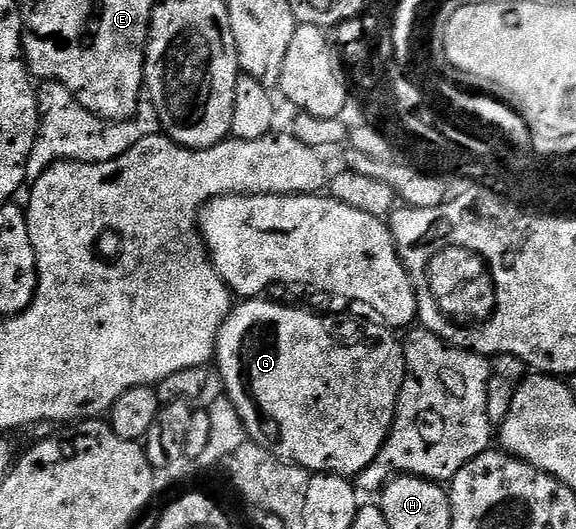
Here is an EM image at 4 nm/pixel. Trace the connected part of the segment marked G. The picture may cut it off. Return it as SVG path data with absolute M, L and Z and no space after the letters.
M245 299L234 304L227 319L217 335L217 352L215 366L221 372L221 381L225 384L224 396L235 403L235 411L239 411L239 419L243 419L248 440L262 445L276 457L308 469L310 474L335 473L338 477L356 478L358 473L368 467L381 453L385 441L389 438L389 430L393 427L393 416L397 410L397 400L405 382L405 351L398 334L388 325L373 329L373 325L353 325L353 321L317 321L317 317L309 317L309 313L289 313L289 309L273 309L273 305L264 305L260 299Z

